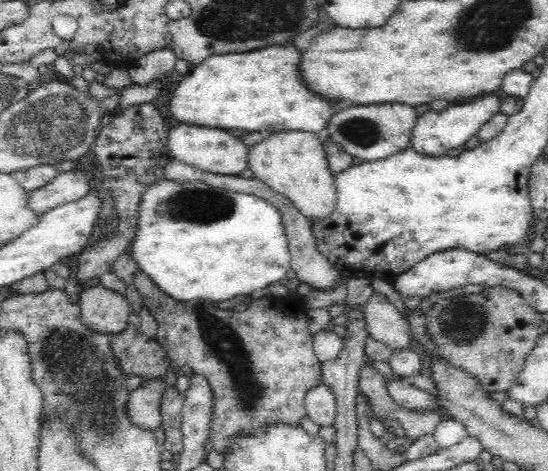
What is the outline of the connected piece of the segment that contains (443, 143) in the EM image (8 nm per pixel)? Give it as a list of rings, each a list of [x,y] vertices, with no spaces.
[[[490,92],[480,94],[473,102],[448,106],[442,111],[428,111],[428,113],[421,111],[414,129],[412,148],[418,150],[418,153],[434,156],[452,154],[461,150],[470,137],[478,136],[478,131],[486,125],[486,122],[500,112],[501,105],[500,93]]]

